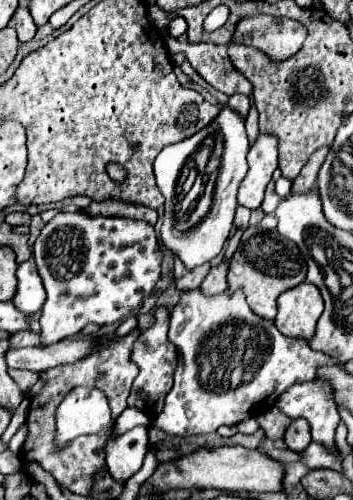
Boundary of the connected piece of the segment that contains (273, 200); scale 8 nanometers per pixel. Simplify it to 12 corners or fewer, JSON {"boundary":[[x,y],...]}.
{"boundary":[[271,181],[265,199],[263,199],[263,213],[271,215],[277,209],[281,197],[275,195]]}

